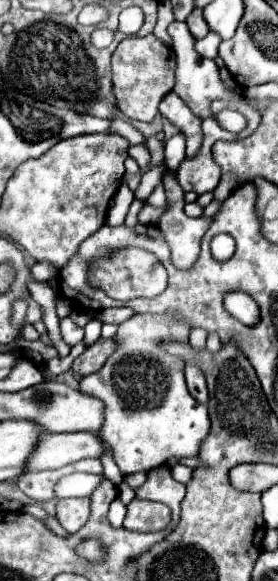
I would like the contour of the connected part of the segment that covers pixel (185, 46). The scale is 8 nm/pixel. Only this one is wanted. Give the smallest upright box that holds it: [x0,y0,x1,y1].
[168,22,249,119]

